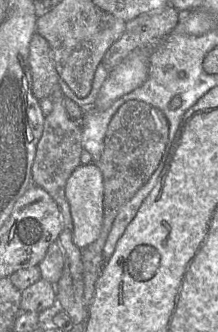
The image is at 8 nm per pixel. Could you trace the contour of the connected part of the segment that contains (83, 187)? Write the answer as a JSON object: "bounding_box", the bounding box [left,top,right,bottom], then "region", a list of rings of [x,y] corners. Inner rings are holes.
{"bounding_box":[65,163,103,249],"region":[[[95,163],[80,165],[65,187],[73,221],[73,242],[85,249],[99,236],[103,221],[103,176]]]}

